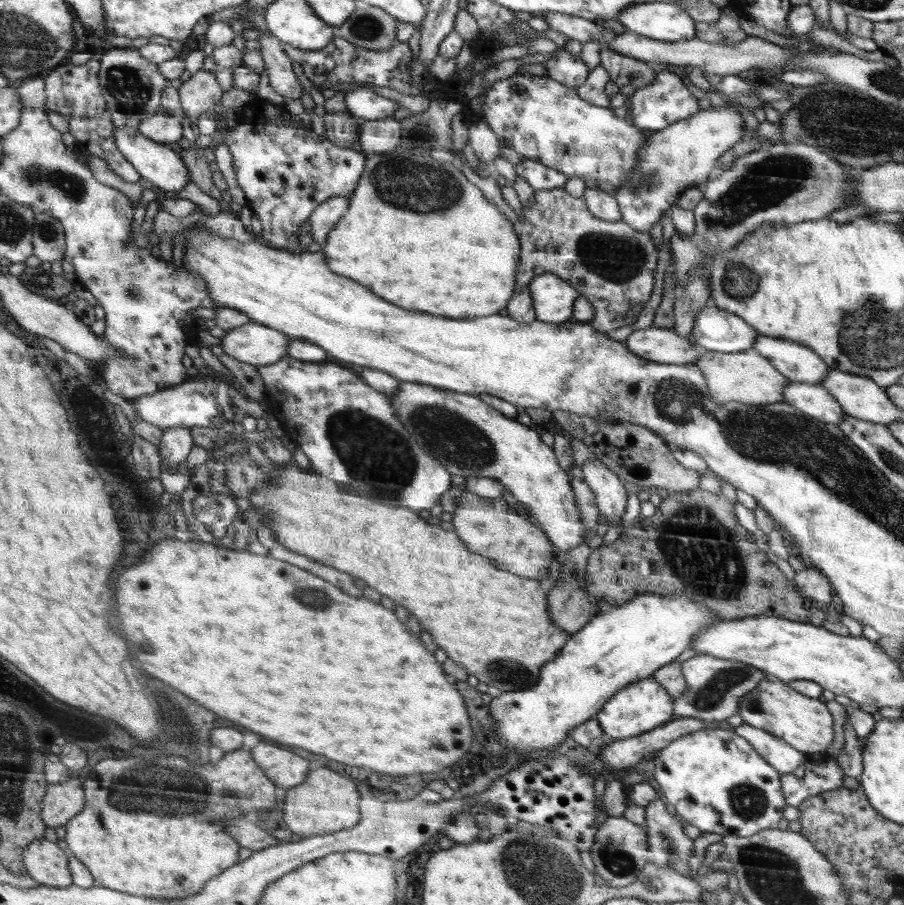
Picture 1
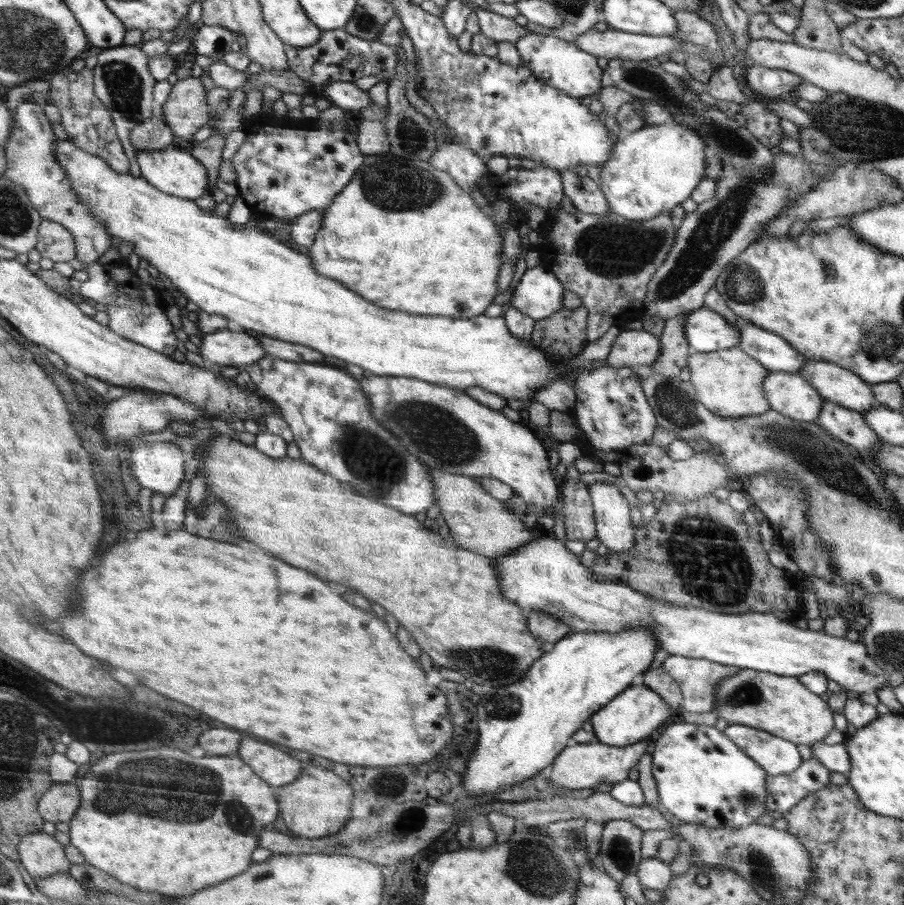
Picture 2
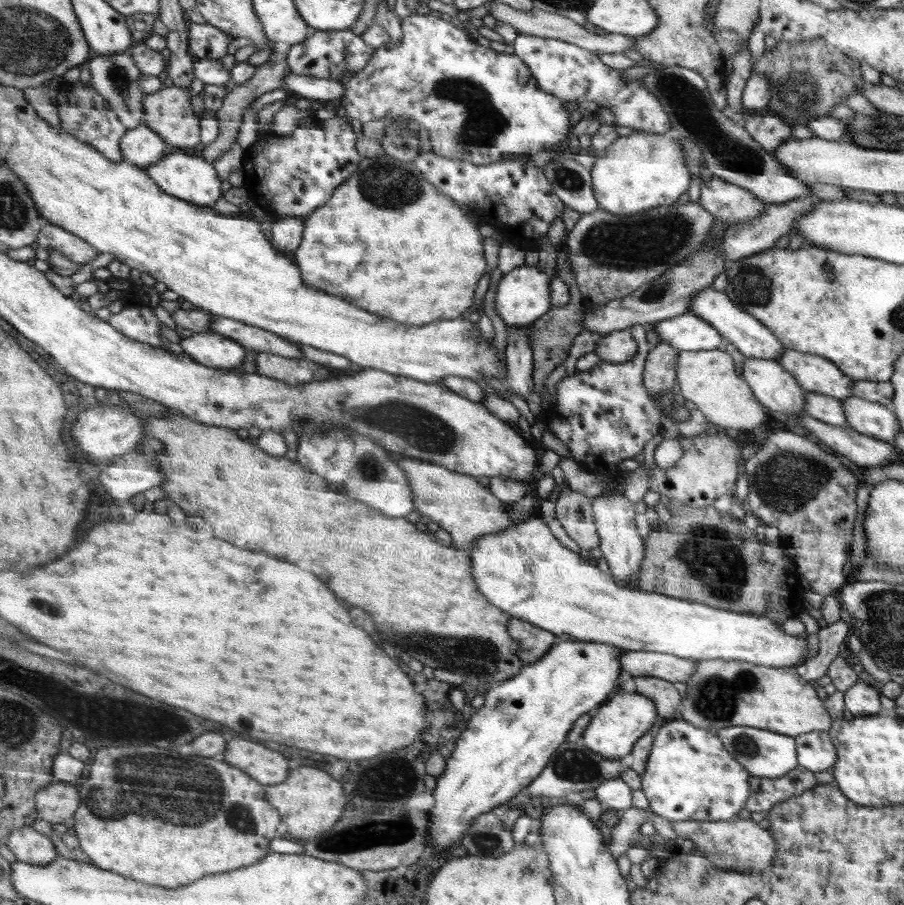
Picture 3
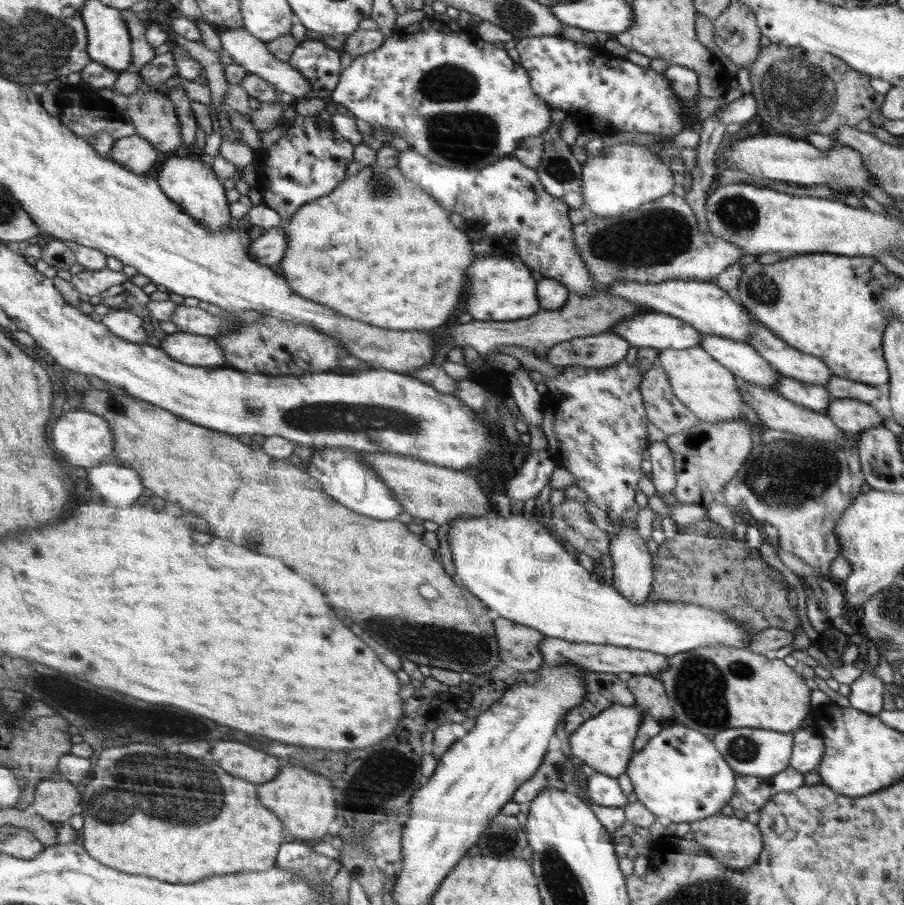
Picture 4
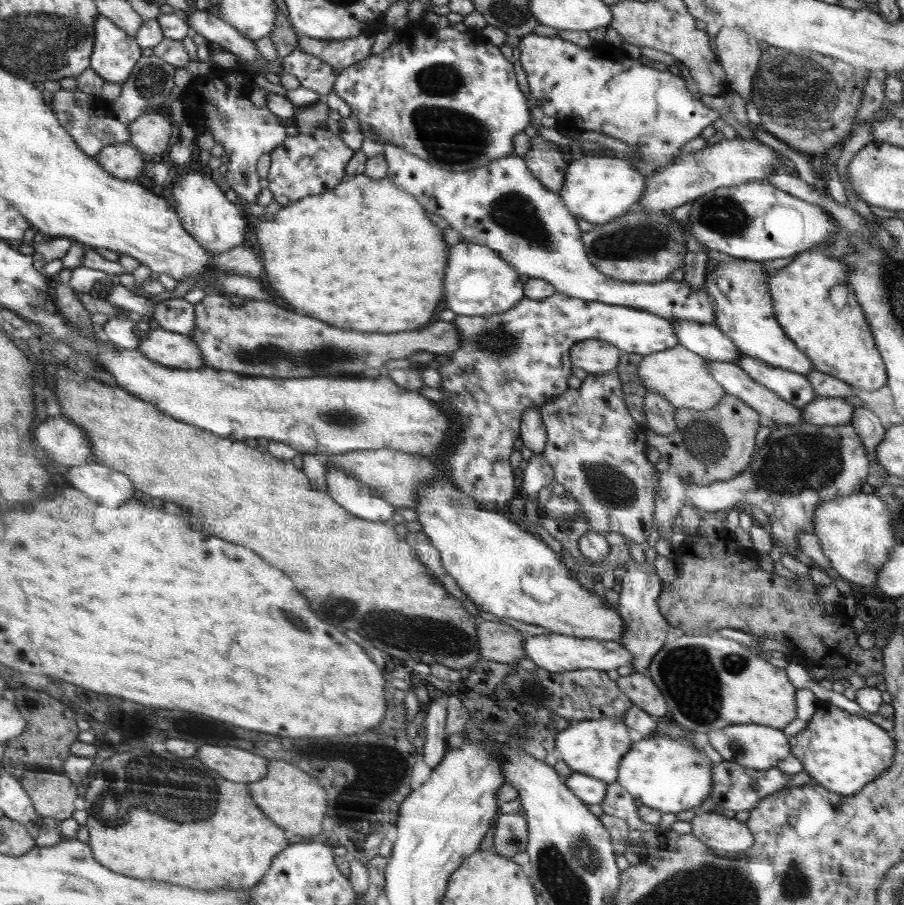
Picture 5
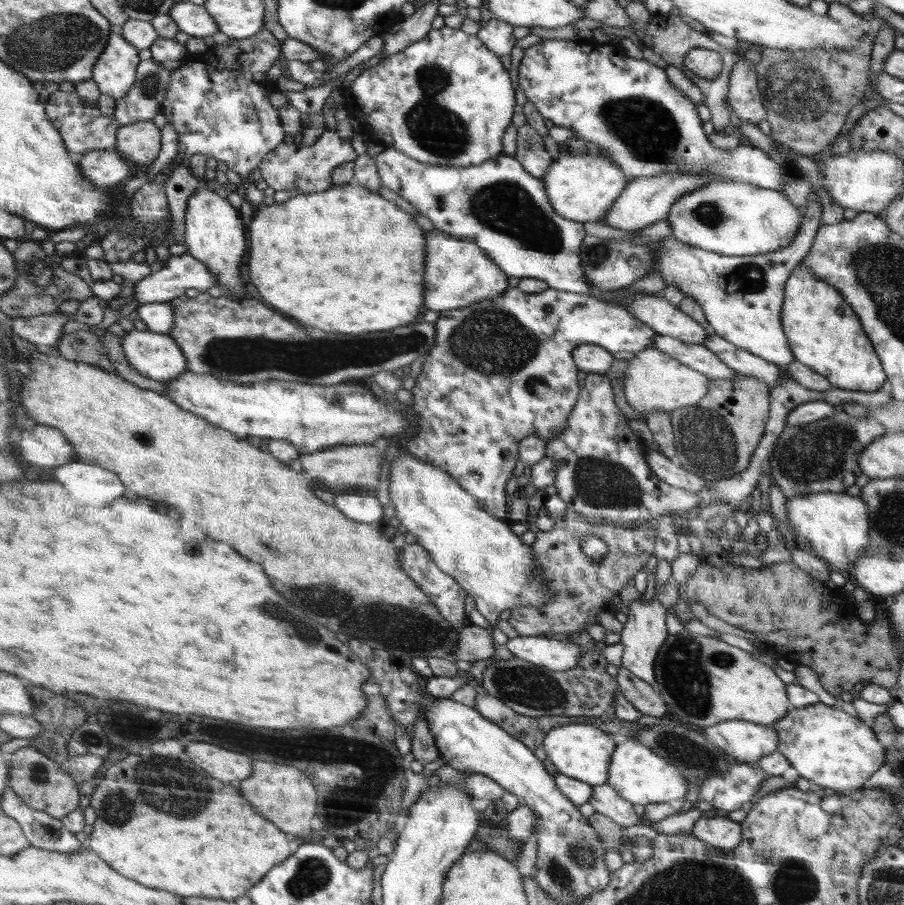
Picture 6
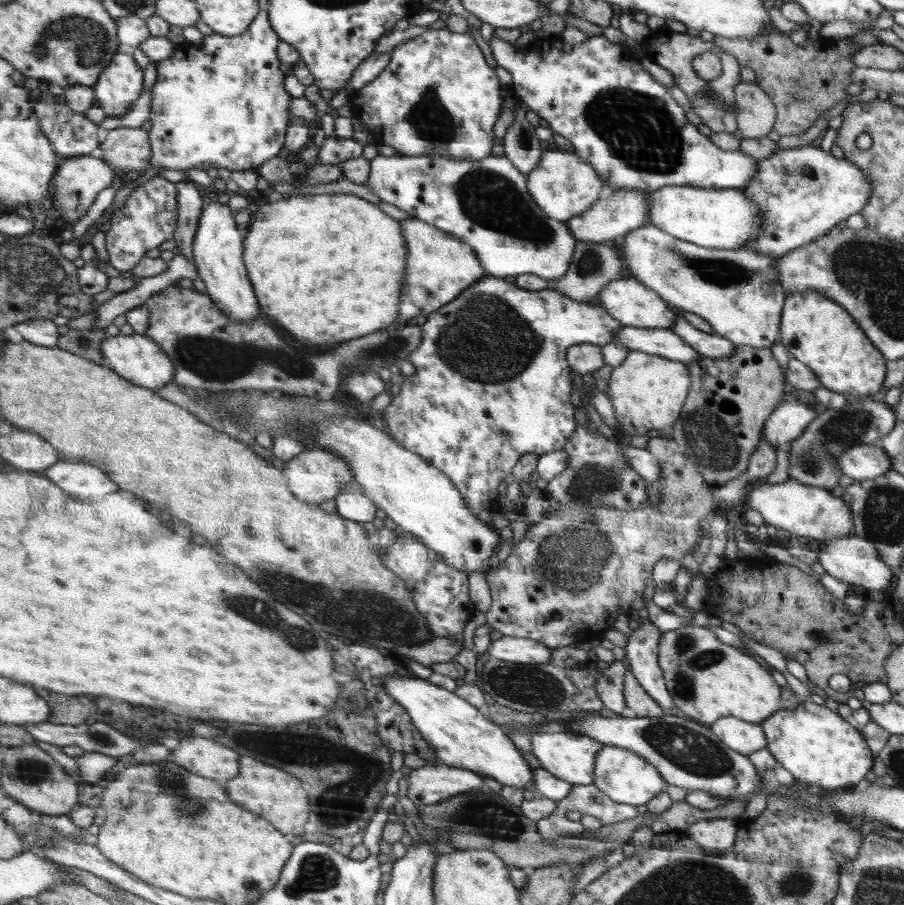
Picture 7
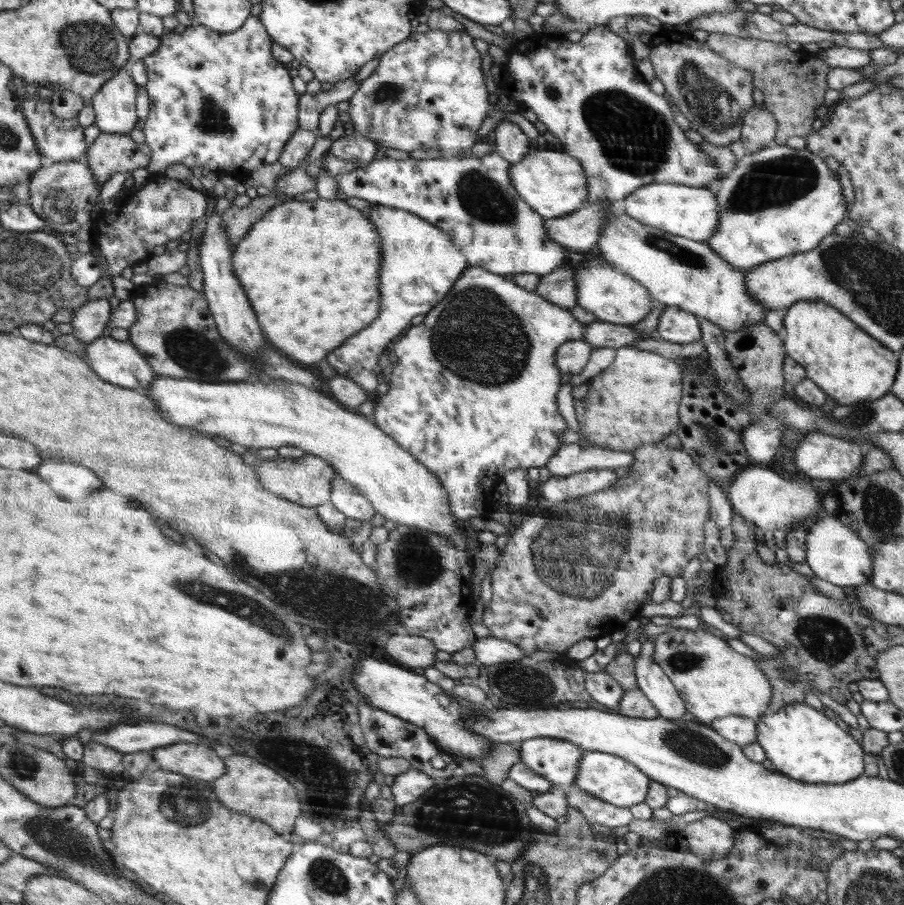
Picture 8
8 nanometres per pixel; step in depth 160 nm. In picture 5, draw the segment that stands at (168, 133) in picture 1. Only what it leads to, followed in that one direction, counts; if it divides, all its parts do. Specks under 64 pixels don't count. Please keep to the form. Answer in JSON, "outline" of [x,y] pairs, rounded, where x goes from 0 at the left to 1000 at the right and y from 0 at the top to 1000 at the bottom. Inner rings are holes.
{"outline":[[[145,157],[118,161],[107,176],[119,190],[135,199],[150,198],[162,183],[162,170]]]}

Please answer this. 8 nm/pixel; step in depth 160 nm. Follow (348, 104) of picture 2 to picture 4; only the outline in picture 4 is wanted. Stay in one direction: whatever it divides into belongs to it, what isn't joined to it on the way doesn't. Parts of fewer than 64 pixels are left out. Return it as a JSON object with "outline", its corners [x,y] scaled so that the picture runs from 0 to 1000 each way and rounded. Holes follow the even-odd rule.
{"outline":[[[270,31],[262,32],[241,32],[246,54],[251,57],[257,65],[265,73],[272,75],[273,80],[279,80],[298,91],[302,96],[312,102],[320,102],[329,106],[331,110],[340,108],[343,102],[343,92],[317,69],[305,69],[303,62],[296,57],[295,48],[283,42]]]}

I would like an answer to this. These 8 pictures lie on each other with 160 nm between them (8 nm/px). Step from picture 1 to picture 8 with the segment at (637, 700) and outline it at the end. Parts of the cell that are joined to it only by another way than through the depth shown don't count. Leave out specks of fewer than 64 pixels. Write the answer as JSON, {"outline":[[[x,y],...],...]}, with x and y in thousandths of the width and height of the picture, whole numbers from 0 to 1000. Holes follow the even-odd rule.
{"outline":[[[607,813],[583,815],[575,829],[576,842],[612,866],[633,866],[646,831],[639,822]]]}

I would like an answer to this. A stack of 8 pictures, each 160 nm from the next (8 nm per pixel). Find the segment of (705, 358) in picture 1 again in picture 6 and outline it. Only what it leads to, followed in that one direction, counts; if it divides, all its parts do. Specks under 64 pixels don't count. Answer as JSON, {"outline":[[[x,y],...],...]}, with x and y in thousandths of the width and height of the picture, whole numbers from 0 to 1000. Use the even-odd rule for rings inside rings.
{"outline":[[[720,382],[705,389],[696,398],[690,412],[690,438],[697,451],[715,464],[715,460],[726,454],[743,456],[753,450],[770,448],[782,436],[782,424],[787,418],[770,408],[754,402],[741,392],[730,389]]]}

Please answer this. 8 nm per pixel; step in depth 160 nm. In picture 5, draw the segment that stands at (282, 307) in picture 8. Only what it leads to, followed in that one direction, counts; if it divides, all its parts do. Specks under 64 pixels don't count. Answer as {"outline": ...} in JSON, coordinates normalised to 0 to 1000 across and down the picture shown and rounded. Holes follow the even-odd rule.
{"outline":[[[403,191],[396,192],[381,198],[379,202],[367,208],[366,211],[341,217],[340,220],[313,228],[305,238],[284,248],[283,263],[292,291],[292,312],[316,336],[321,336],[327,343],[332,340],[334,347],[341,347],[345,351],[358,354],[361,358],[367,358],[367,360],[374,360],[374,362],[385,362],[385,365],[394,367],[435,368],[457,366],[473,362],[473,359],[480,355],[487,355],[487,345],[491,343],[489,307],[491,307],[493,285],[500,271],[497,271],[496,265],[491,264],[491,252],[487,252],[487,248],[482,248],[482,243],[478,243],[478,239],[473,239],[473,231],[469,230],[460,221],[460,218],[442,208],[441,204],[436,203],[429,196],[416,198],[405,194]]]}

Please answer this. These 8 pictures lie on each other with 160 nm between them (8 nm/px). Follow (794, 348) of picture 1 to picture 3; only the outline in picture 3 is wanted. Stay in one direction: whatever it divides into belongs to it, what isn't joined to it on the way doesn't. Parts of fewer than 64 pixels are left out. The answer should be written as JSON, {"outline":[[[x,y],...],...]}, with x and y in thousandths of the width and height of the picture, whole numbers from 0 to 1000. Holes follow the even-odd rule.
{"outline":[[[787,316],[764,329],[762,345],[783,355],[783,358],[794,364],[802,373],[801,377],[812,380],[824,394],[857,399],[863,392],[866,392],[866,387],[869,386],[866,377],[844,355],[840,355],[827,344],[820,341],[803,324],[792,322]]]}

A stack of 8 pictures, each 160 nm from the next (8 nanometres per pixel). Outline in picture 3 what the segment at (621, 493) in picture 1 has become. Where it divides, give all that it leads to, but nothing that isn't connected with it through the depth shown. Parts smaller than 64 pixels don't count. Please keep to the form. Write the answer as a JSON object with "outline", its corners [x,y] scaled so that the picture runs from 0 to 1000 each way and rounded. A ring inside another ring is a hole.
{"outline":[[[673,546],[655,548],[654,560],[657,562],[659,583],[664,594],[664,608],[668,619],[673,622],[676,635],[681,641],[681,645],[696,648],[700,634],[707,634],[709,622],[712,621],[712,599],[704,588],[701,579],[701,559],[689,546]]]}

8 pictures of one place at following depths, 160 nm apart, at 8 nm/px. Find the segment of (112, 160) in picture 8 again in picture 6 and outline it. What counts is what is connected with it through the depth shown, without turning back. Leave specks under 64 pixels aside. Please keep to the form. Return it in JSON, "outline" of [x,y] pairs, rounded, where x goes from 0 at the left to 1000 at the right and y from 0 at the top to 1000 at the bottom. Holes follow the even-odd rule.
{"outline":[[[169,131],[136,139],[131,152],[128,165],[157,182],[168,182],[180,167],[180,143]]]}

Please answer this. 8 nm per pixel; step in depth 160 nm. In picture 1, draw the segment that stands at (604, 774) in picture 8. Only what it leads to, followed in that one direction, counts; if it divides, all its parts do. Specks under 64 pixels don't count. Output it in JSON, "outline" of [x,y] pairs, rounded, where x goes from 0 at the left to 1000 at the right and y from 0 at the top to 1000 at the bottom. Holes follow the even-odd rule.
{"outline":[[[809,804],[765,808],[747,815],[726,831],[722,842],[722,860],[730,869],[732,882],[752,905],[767,910],[775,919],[826,925],[856,915],[865,906],[869,877],[861,850],[850,844],[823,814],[816,813]]]}

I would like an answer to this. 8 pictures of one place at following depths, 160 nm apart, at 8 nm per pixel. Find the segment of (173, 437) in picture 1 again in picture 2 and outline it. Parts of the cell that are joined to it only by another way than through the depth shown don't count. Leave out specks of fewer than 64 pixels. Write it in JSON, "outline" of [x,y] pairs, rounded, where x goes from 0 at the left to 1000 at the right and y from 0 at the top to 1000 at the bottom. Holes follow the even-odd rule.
{"outline":[[[187,487],[152,491],[146,496],[145,522],[157,538],[191,548],[206,528],[207,506]]]}

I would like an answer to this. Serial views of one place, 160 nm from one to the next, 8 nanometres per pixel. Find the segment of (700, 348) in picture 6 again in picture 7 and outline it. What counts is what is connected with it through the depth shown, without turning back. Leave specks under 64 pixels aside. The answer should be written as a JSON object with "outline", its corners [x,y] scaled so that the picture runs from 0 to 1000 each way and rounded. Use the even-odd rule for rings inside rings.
{"outline":[[[689,360],[680,369],[679,378],[694,382],[697,388],[710,388],[739,397],[754,399],[757,403],[777,394],[760,378],[737,361]]]}

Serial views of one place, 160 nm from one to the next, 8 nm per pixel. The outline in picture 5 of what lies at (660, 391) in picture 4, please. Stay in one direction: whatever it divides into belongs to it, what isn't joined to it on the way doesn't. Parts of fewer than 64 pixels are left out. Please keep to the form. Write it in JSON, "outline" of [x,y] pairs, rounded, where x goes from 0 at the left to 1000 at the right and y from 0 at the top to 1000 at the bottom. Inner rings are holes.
{"outline":[[[721,432],[715,433],[712,451],[715,463],[717,464],[717,473],[723,478],[728,478],[731,482],[740,482],[750,473],[748,472],[748,462],[746,460],[748,451],[735,439],[727,434],[721,434]]]}

